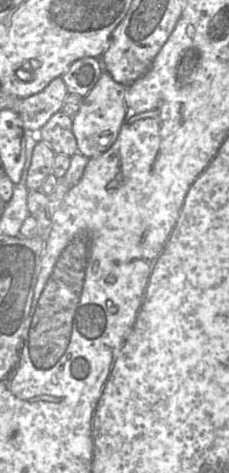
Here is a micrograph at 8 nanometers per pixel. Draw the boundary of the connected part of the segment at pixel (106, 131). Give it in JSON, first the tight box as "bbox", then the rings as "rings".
{"bbox":[73,58,127,158],"rings":[[[100,58],[102,74],[94,88],[83,98],[79,111],[73,116],[73,134],[78,145],[78,152],[87,158],[100,156],[116,142],[125,119],[127,87],[113,80],[105,70]]]}

